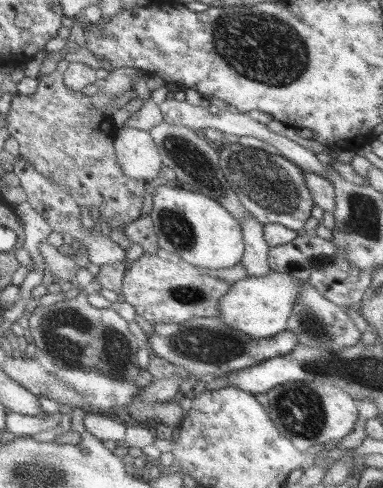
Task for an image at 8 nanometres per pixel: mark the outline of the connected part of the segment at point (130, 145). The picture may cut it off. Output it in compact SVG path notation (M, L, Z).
M135 127L120 129L116 138L116 147L121 166L132 179L152 181L158 177L162 167L159 147L149 131Z

